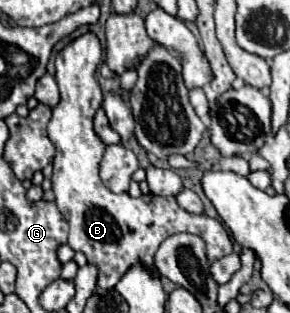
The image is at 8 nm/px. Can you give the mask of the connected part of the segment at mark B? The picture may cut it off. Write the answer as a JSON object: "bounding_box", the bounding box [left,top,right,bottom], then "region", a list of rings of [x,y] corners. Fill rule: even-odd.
{"bounding_box":[47,31,233,289],"region":[[[93,31],[83,33],[65,45],[55,57],[55,79],[61,91],[59,103],[53,107],[51,121],[47,125],[49,139],[57,153],[53,159],[53,193],[55,203],[69,225],[67,245],[73,251],[81,251],[87,263],[99,269],[97,287],[111,289],[133,265],[141,263],[153,277],[159,277],[153,255],[157,247],[175,233],[193,233],[205,241],[207,259],[217,261],[233,251],[233,243],[223,223],[203,215],[193,215],[181,207],[173,197],[159,197],[151,193],[134,198],[127,192],[109,191],[99,177],[99,163],[105,153],[105,145],[93,131],[93,115],[103,103],[101,87],[95,79],[95,69],[101,61],[101,45]]]}

